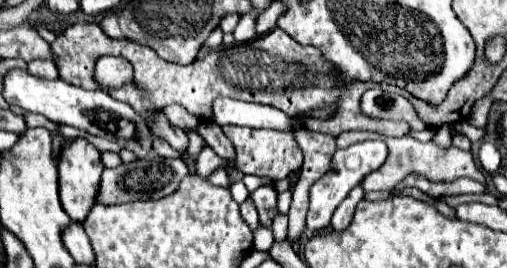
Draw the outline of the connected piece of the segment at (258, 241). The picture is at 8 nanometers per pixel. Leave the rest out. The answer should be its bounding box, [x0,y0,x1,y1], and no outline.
[254,226,274,252]

